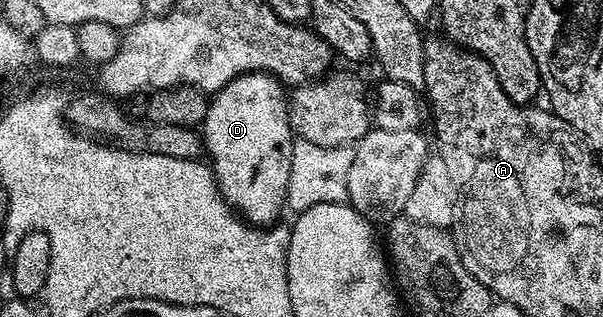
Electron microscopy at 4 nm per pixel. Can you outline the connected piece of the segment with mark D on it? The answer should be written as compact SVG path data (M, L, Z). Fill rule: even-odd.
M239 74L210 98L206 119L200 127L200 137L213 176L218 182L218 190L231 210L241 215L251 226L266 228L277 223L282 205L286 206L288 202L289 173L292 170L292 152L296 139L294 131L290 129L290 111L283 83L271 74Z

